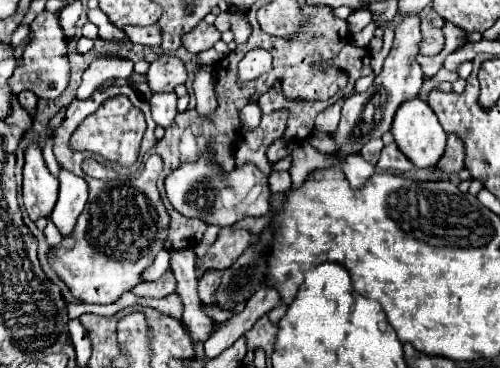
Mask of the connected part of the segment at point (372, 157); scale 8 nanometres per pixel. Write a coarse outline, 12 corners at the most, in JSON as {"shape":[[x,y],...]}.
{"shape":[[371,139],[360,150],[366,161],[375,166],[384,143]]}

